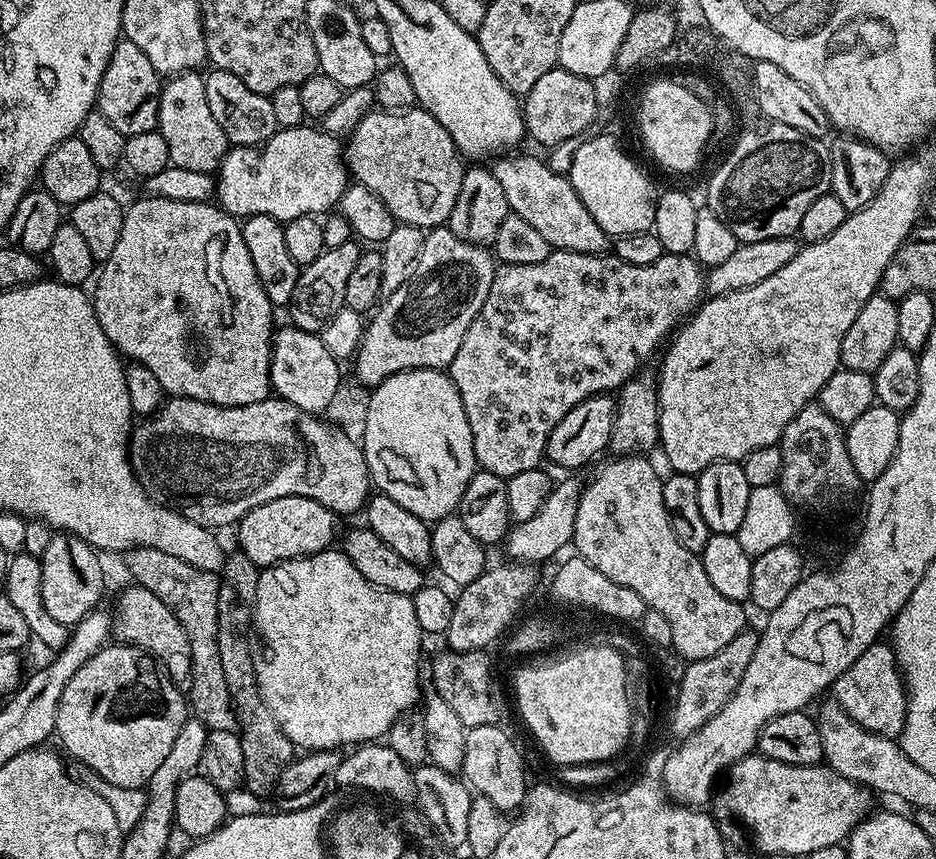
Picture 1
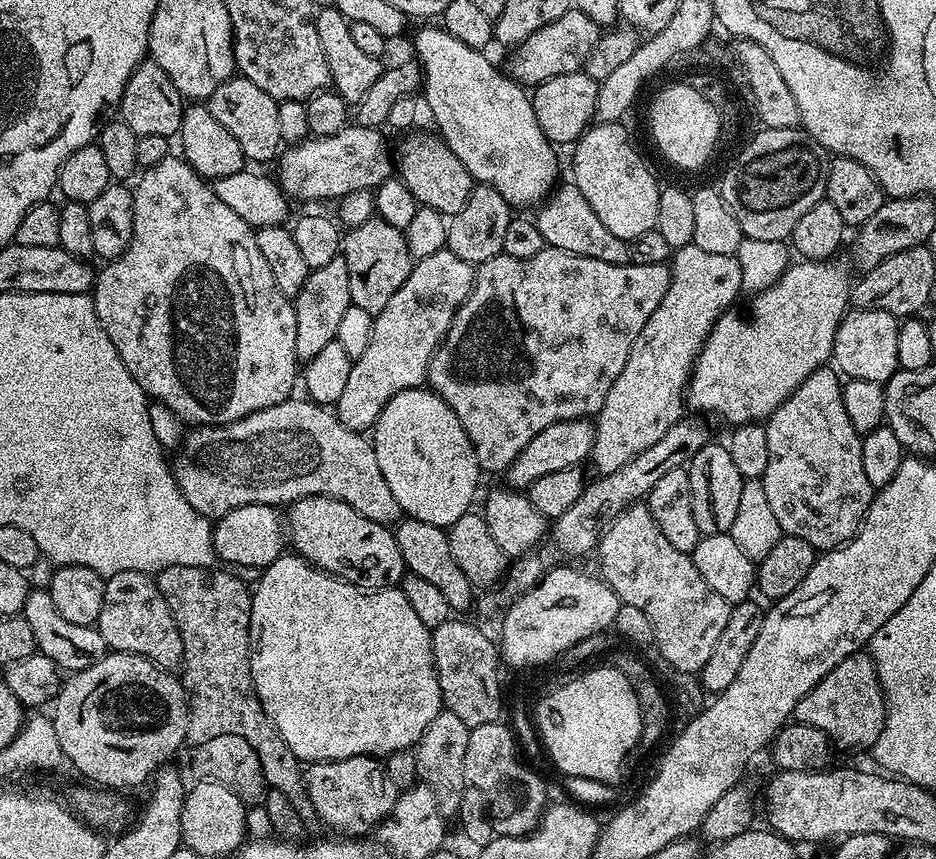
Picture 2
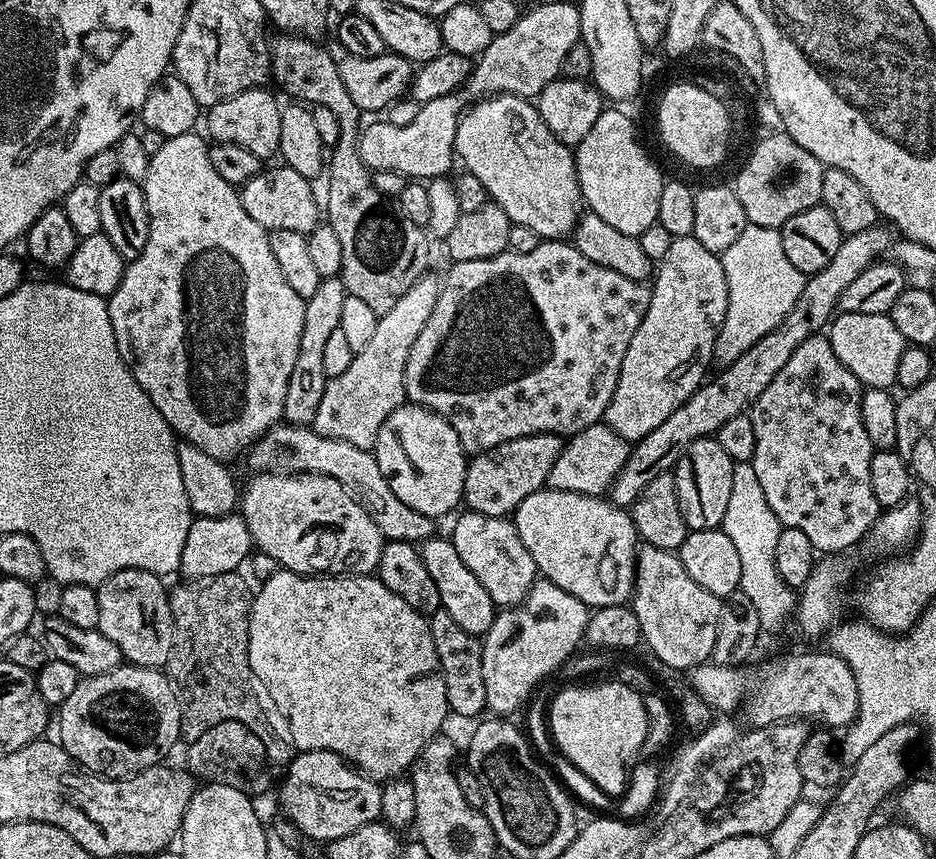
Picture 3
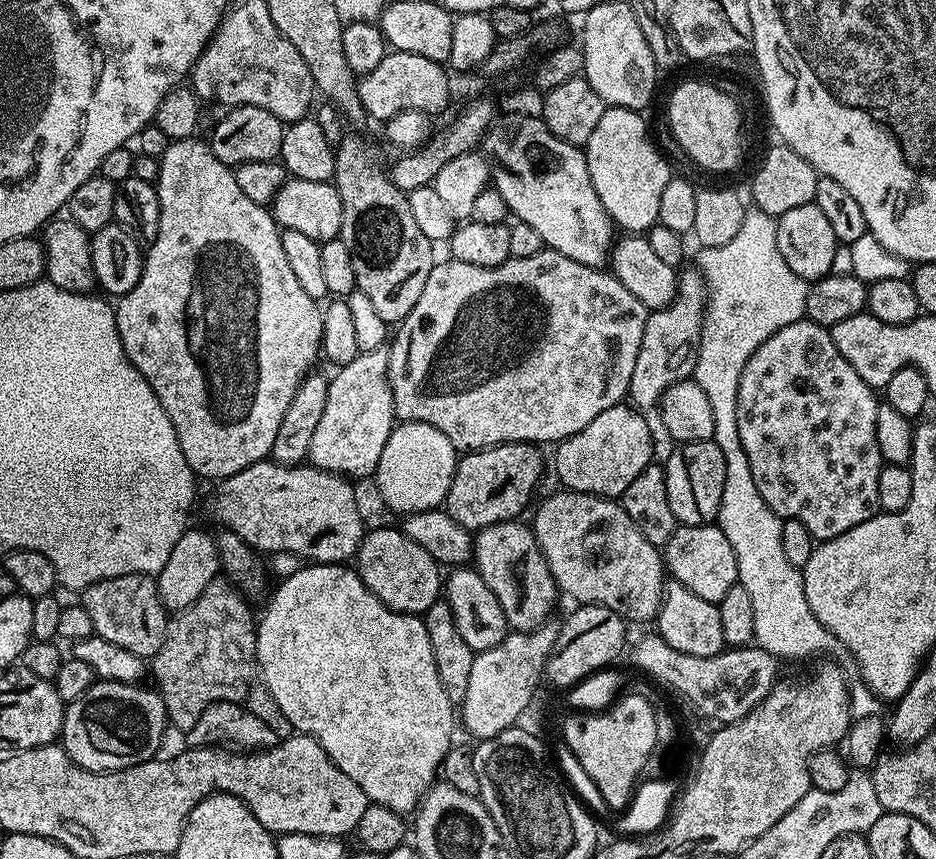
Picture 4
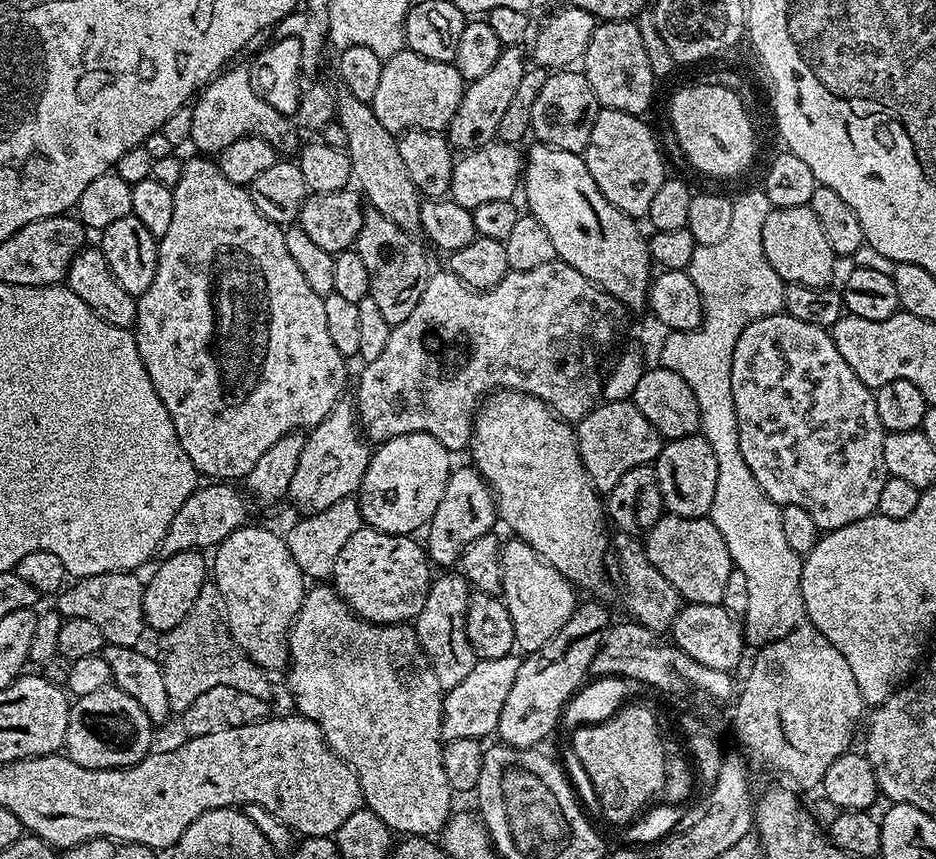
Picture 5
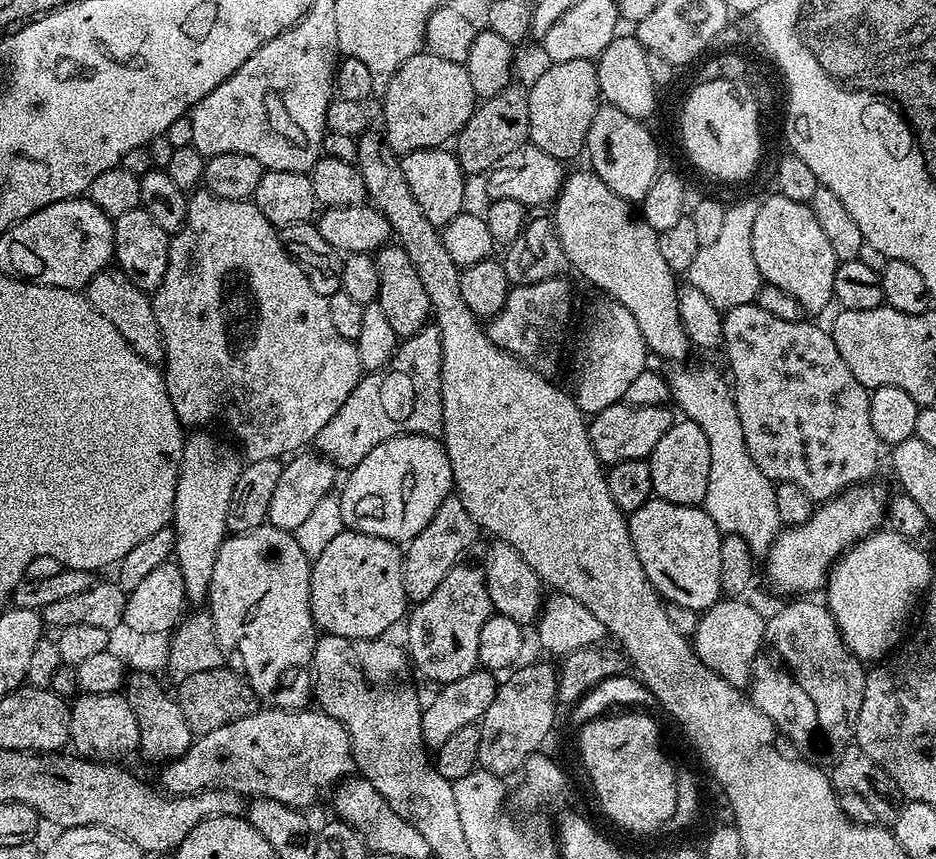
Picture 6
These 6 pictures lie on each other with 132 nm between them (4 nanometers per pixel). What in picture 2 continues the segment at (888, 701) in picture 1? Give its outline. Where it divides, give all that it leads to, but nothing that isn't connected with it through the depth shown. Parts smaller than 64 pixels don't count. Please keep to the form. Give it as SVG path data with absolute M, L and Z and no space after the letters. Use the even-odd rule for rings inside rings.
M867 651L850 654L850 658L842 658L802 702L798 702L794 713L795 723L818 726L827 734L837 749L864 748L871 750L878 742L886 722L886 706L884 691L878 678L878 670L874 666L871 655Z

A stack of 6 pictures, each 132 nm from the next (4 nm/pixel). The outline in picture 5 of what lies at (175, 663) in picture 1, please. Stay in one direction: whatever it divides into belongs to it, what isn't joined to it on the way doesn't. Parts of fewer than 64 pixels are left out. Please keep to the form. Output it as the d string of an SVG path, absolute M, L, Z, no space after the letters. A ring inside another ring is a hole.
M135 571L107 572L106 574L94 574L93 576L81 576L75 582L69 583L55 597L55 611L59 612L65 620L70 618L86 618L102 630L105 641L127 648L137 647L146 633L144 622L144 597L145 581L139 580Z

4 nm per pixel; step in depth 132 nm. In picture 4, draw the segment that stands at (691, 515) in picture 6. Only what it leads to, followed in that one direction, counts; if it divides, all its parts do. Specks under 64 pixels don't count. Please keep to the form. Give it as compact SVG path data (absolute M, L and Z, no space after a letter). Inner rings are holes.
M715 523L677 526L667 544L663 545L662 555L667 575L686 586L686 590L698 594L698 598L718 602L724 597L726 590L730 590L730 586L738 582L734 550L730 550L726 534L722 534Z

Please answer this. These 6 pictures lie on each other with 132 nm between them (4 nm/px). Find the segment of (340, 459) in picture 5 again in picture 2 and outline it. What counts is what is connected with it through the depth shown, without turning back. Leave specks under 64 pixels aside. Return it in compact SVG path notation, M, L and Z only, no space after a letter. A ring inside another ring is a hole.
M447 250L413 263L412 272L406 282L402 282L398 294L394 294L394 298L386 302L386 310L373 319L370 346L366 346L362 358L353 360L342 398L334 405L335 416L346 427L367 433L394 394L421 387L427 381L428 360L450 330L454 314L471 294L475 282L473 265L462 262L458 254Z

